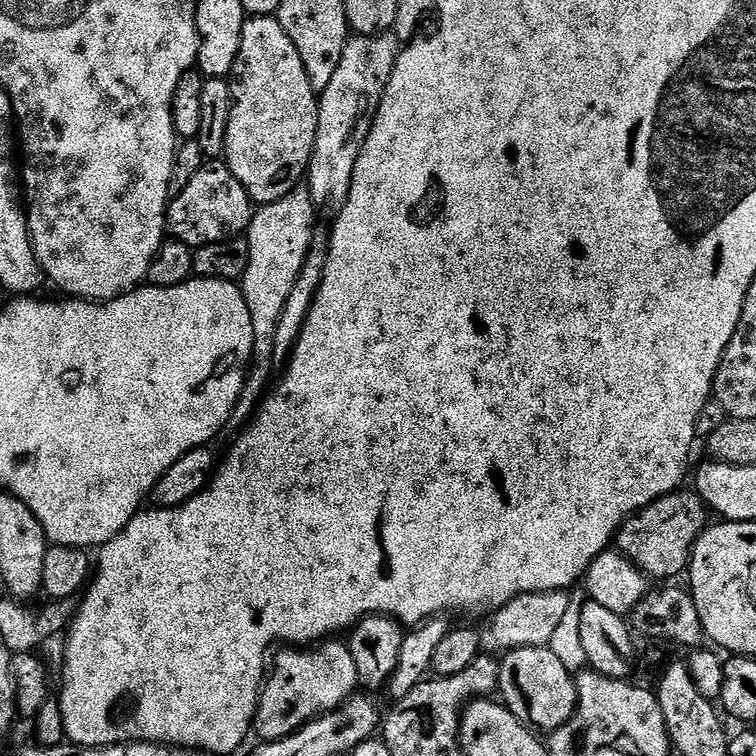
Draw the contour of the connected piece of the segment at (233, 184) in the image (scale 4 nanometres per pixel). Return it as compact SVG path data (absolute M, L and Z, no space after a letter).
M204 162L184 184L180 193L171 197L168 205L166 228L175 239L188 244L193 250L210 242L235 240L243 237L252 221L254 205L247 190L234 178L224 162Z

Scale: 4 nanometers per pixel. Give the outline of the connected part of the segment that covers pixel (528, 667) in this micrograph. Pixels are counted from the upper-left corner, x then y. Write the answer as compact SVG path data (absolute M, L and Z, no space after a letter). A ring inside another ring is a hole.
M548 646L513 648L505 651L500 660L498 696L504 707L512 711L514 718L541 733L551 734L570 722L570 718L576 713L576 676L562 666L561 660Z

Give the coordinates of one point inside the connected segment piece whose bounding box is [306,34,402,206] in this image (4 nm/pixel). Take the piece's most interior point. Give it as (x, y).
(348, 106)

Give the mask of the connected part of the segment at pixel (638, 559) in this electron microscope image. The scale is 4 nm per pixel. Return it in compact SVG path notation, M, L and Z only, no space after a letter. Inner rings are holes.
M677 490L658 498L650 506L641 508L629 516L616 533L615 551L632 561L645 576L656 582L671 581L687 569L692 560L692 548L696 539L709 527L710 509L695 491Z

